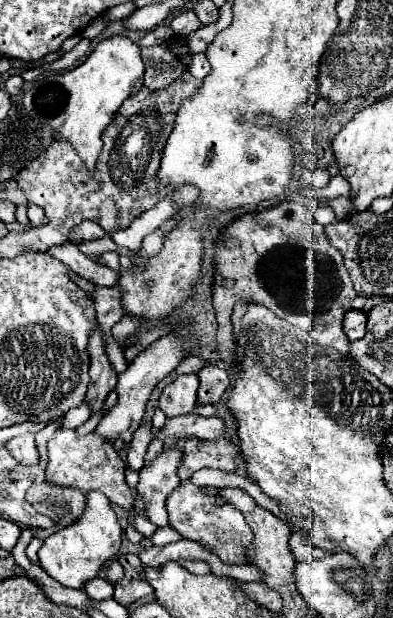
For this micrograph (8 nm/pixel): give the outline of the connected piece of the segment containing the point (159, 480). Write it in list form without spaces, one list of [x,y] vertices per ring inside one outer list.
[[[164,450],[152,466],[146,466],[140,472],[140,482],[136,486],[138,496],[144,502],[144,514],[146,518],[158,526],[168,526],[168,512],[166,512],[166,498],[180,486],[180,478],[176,474],[180,464],[180,452],[178,450]]]

